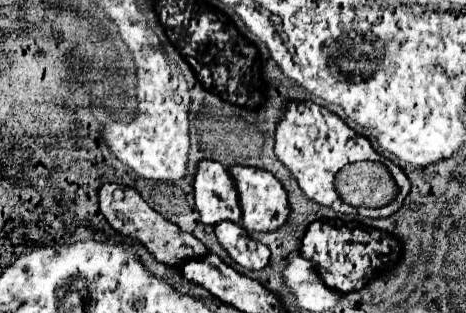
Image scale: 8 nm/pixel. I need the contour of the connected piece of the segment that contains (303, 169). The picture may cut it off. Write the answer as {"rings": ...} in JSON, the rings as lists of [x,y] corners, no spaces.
{"rings":[[[291,102],[287,104],[285,118],[277,124],[277,136],[275,136],[275,154],[277,158],[291,170],[295,180],[299,182],[301,190],[307,198],[315,200],[321,206],[333,208],[341,214],[361,214],[369,216],[369,210],[365,208],[353,208],[347,202],[343,202],[335,190],[335,174],[351,162],[357,160],[379,160],[379,162],[391,162],[377,154],[369,140],[361,134],[357,134],[353,128],[349,128],[337,114],[329,112],[327,108],[313,104],[313,102]]]}

